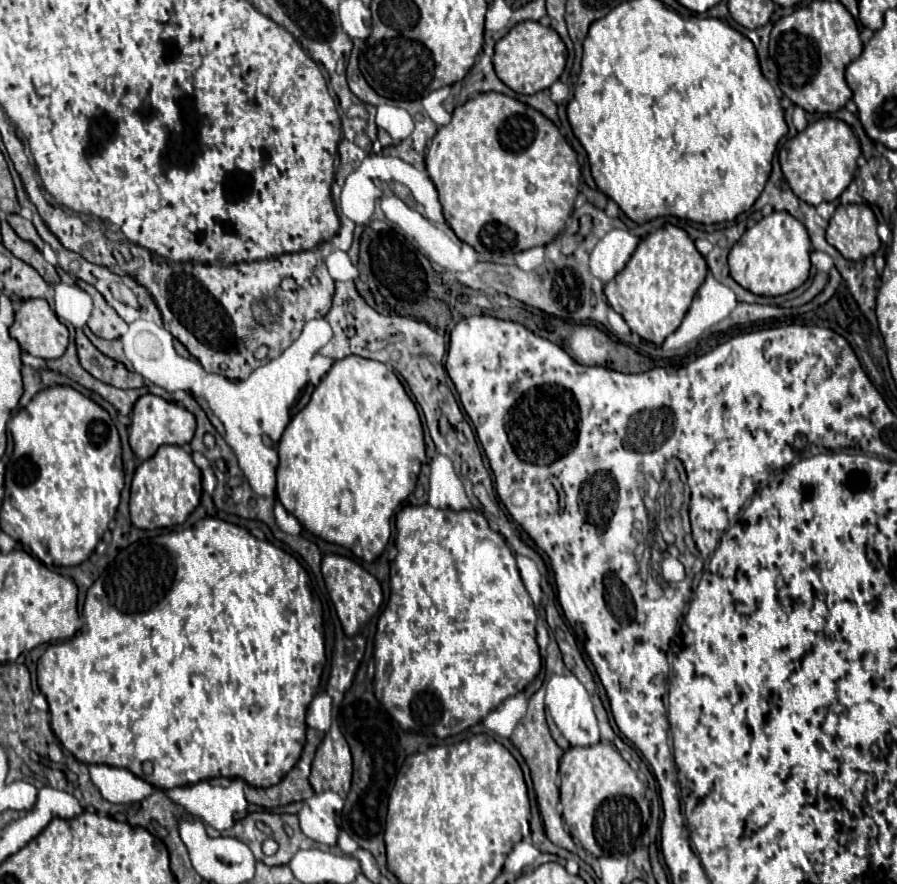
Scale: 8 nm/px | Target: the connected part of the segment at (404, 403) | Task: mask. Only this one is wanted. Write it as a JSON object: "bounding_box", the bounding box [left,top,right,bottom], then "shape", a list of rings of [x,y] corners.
{"bounding_box":[276,356,426,562],"shape":[[[346,356],[342,360],[336,360],[330,368],[330,372],[322,378],[322,382],[318,384],[318,388],[314,390],[310,402],[306,404],[304,410],[300,410],[292,420],[290,424],[286,426],[280,442],[278,442],[278,456],[280,456],[280,464],[278,464],[278,488],[276,488],[276,496],[278,500],[282,502],[282,506],[298,518],[298,522],[308,530],[312,532],[314,536],[326,540],[326,542],[332,542],[332,544],[338,544],[338,546],[344,546],[348,550],[352,550],[358,558],[366,560],[366,562],[374,562],[388,538],[390,538],[390,518],[394,514],[394,510],[398,508],[398,504],[402,500],[408,498],[408,494],[414,490],[416,486],[416,478],[418,478],[418,472],[422,468],[422,462],[426,462],[426,446],[424,446],[424,432],[422,432],[422,422],[420,422],[420,416],[418,416],[418,410],[414,406],[414,402],[410,400],[410,396],[406,394],[404,386],[400,384],[398,376],[394,374],[394,370],[384,364],[384,362],[378,362],[378,360],[370,360],[370,358],[362,358],[362,356]]]}

